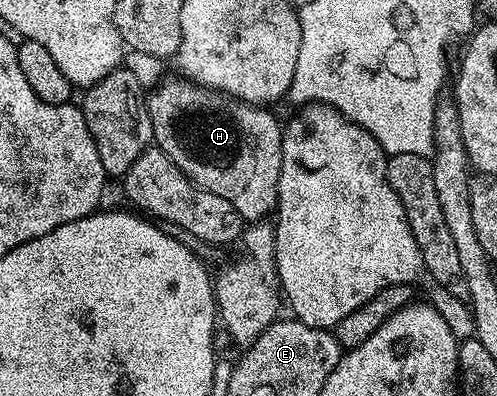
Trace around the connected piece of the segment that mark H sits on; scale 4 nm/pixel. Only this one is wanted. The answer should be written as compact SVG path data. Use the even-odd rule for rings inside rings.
M180 74L162 79L148 93L147 103L153 127L153 144L160 148L188 180L207 190L211 194L219 194L219 198L227 198L235 210L239 210L242 220L261 222L265 216L277 206L277 183L279 170L283 162L281 153L282 121L272 116L268 107L259 104L245 104L235 100L223 92L212 92L210 88L200 87L193 80L186 80Z

